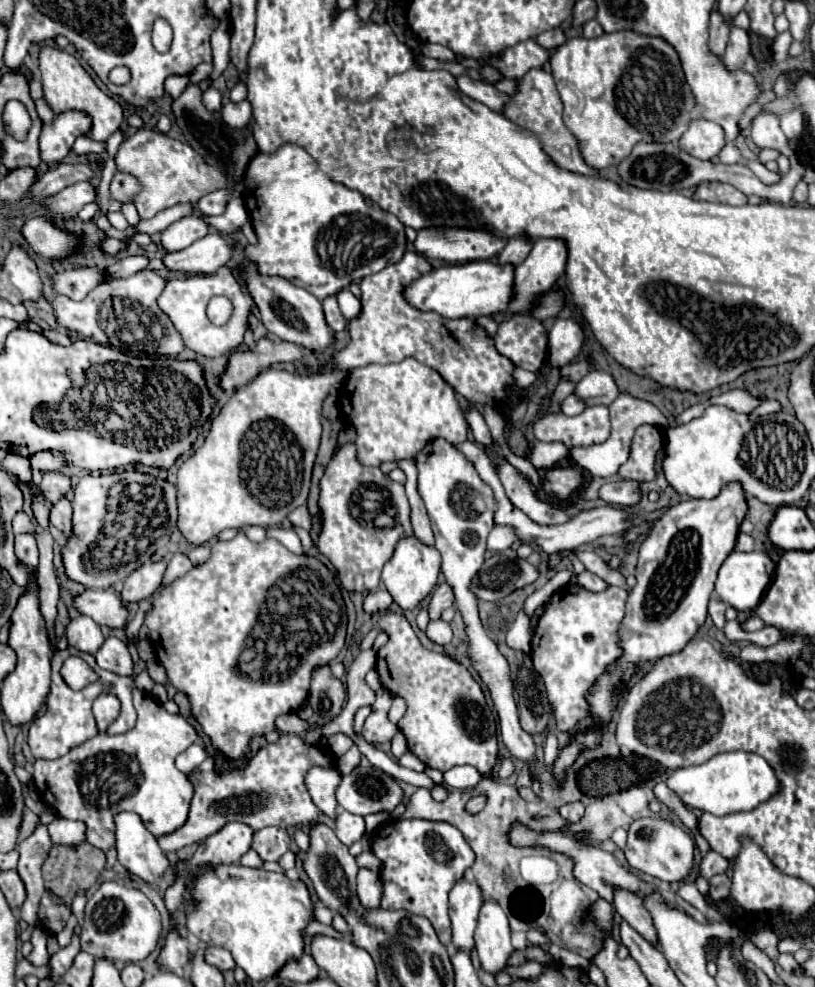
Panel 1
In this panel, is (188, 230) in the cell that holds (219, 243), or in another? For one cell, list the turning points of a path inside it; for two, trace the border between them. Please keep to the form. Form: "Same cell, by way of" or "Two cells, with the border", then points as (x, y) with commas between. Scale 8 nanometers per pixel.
Two cells, with the border (168, 253), (188, 248), (195, 240), (207, 236), (211, 230)

